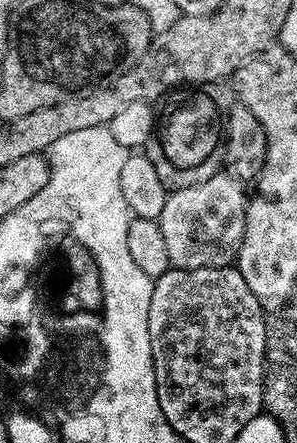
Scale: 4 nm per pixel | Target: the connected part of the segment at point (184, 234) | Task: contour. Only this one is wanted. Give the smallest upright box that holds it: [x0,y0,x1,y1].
[158,171,245,269]

